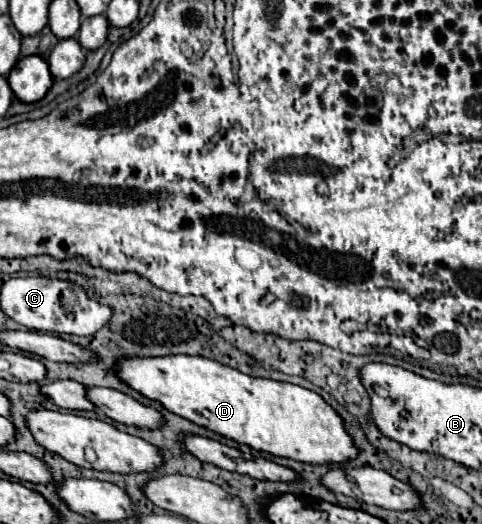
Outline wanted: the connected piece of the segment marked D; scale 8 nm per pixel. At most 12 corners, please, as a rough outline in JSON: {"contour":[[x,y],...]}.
{"contour":[[203,356],[121,360],[117,376],[271,456],[359,448],[321,394]]}

